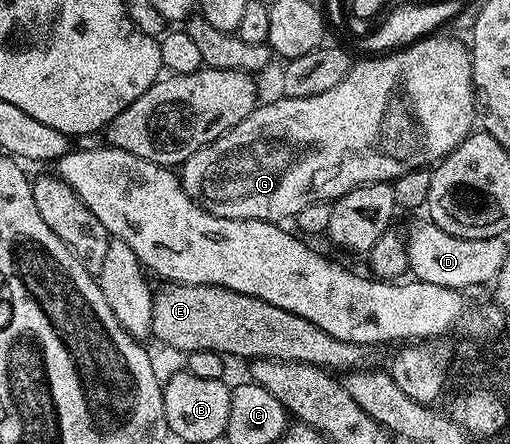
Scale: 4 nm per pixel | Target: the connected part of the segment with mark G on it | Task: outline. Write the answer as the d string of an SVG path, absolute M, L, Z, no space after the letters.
M436 33L431 37L417 39L415 43L409 43L406 47L393 50L391 53L380 53L375 57L368 57L372 59L364 59L353 62L352 68L346 73L346 77L342 77L342 81L338 81L338 85L334 85L334 89L326 89L326 93L318 93L314 97L302 97L301 99L289 99L287 97L270 104L260 103L255 111L250 113L250 117L246 117L246 121L242 121L238 125L234 125L234 129L230 129L222 137L218 137L210 145L199 147L198 150L189 157L186 162L179 168L178 174L180 176L180 183L184 187L185 193L194 200L202 209L206 209L210 213L214 213L217 217L230 217L231 219L267 219L269 221L285 221L291 220L302 209L306 209L308 205L316 202L335 201L343 197L346 193L350 193L356 187L365 187L367 183L391 183L393 179L402 177L411 171L419 171L421 169L431 168L433 165L444 159L455 147L463 141L468 135L472 134L474 130L474 116L477 114L478 108L476 106L476 93L472 90L472 53L467 46L464 47L456 39L443 39L443 34Z

